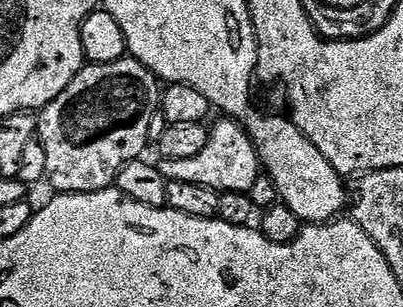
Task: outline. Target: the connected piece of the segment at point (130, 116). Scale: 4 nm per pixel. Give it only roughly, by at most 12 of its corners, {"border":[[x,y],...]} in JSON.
{"border":[[83,65],[37,115],[58,194],[111,189],[151,145],[160,79]]}

